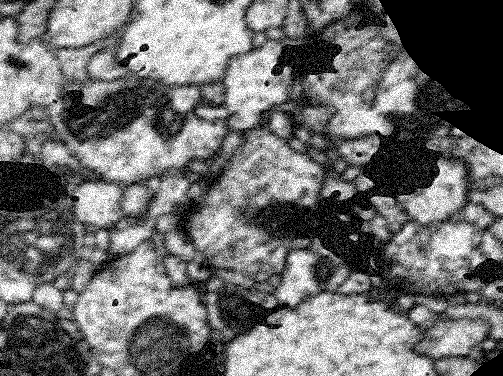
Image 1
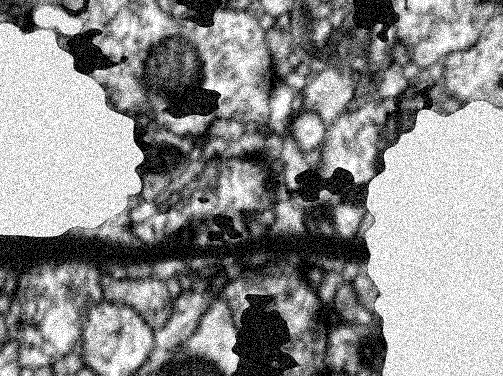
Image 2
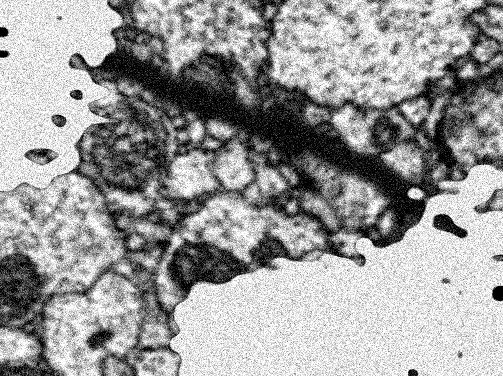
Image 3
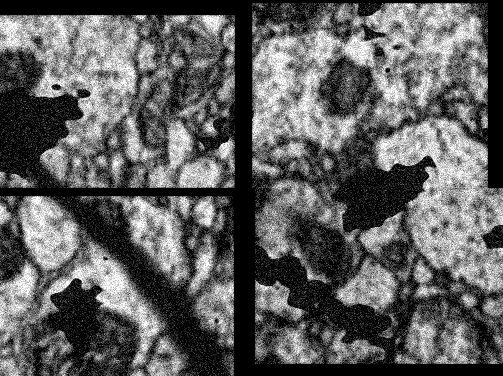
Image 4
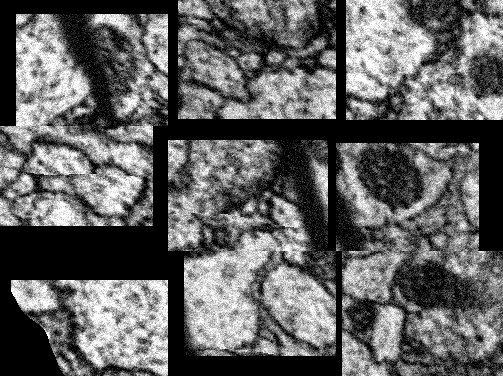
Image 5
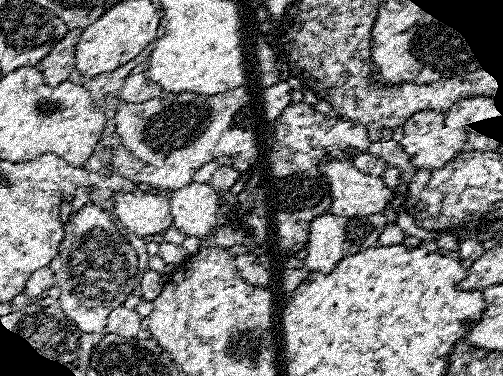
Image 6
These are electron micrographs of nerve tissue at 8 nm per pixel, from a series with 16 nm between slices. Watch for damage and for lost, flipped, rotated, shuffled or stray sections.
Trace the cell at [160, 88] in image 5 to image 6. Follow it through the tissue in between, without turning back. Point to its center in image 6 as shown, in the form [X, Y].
[45, 278]

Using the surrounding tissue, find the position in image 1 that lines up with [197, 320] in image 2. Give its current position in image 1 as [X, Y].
[360, 138]

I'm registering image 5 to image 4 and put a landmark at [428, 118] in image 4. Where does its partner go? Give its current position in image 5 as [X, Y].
[397, 89]

